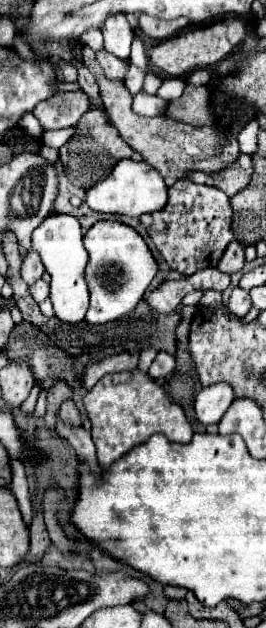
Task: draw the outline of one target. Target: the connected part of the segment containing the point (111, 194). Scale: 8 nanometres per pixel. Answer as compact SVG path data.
M120 160L116 164L116 168L104 178L100 180L96 186L86 190L84 196L84 204L88 208L92 208L94 212L104 212L104 214L122 214L122 216L130 216L130 218L138 218L146 212L154 212L164 208L166 200L168 200L168 186L164 184L162 176L158 174L156 168L152 168L150 164L142 162L134 162L134 160Z

